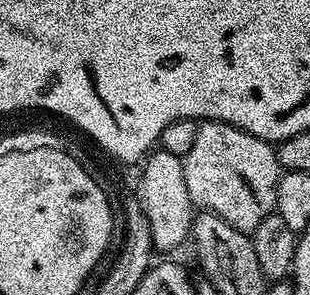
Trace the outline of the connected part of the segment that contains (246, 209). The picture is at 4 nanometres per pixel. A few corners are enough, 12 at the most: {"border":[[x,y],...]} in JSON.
{"border":[[222,121],[183,160],[198,210],[248,234],[276,210],[277,150]]}

